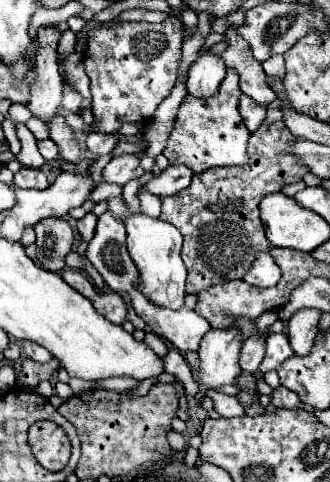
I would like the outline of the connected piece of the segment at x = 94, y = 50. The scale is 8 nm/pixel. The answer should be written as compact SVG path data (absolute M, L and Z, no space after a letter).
M175 17L161 23L119 23L97 27L89 33L85 71L91 79L95 133L117 133L125 123L145 125L153 119L159 103L171 93L183 51L183 25Z

